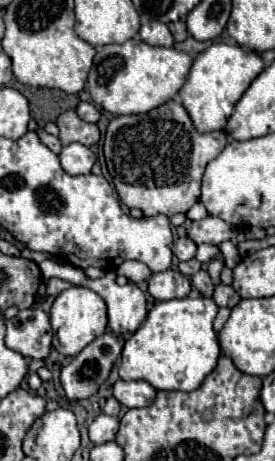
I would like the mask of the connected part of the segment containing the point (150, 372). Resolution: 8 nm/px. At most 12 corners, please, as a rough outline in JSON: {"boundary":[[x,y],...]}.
{"boundary":[[211,297],[159,301],[119,377],[195,391],[215,369]]}

